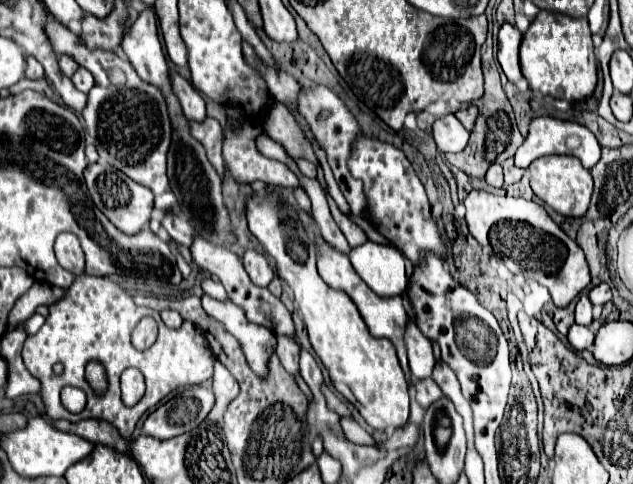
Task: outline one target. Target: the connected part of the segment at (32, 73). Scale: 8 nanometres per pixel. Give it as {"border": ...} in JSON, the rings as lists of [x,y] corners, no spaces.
{"border":[[[26,54],[26,76],[28,78],[44,78],[44,68],[42,68],[42,64],[36,60],[36,58],[32,58],[30,54]]]}

